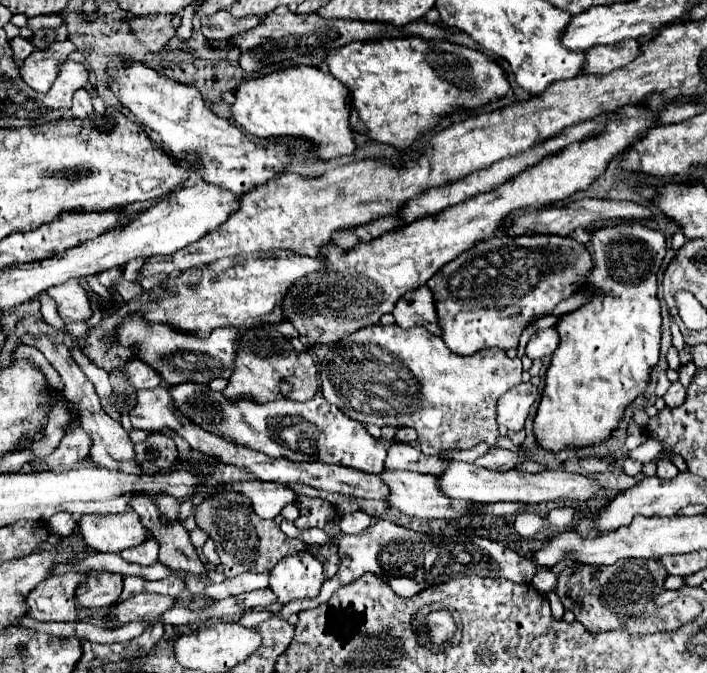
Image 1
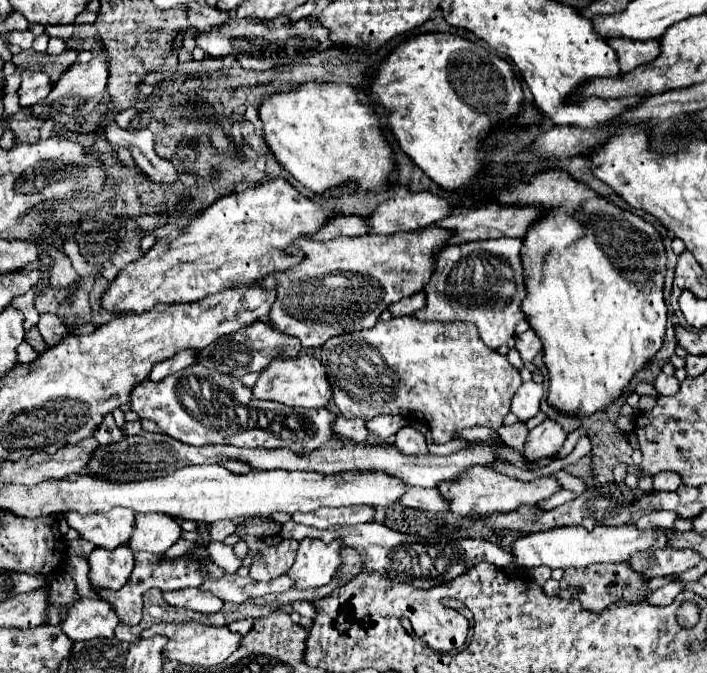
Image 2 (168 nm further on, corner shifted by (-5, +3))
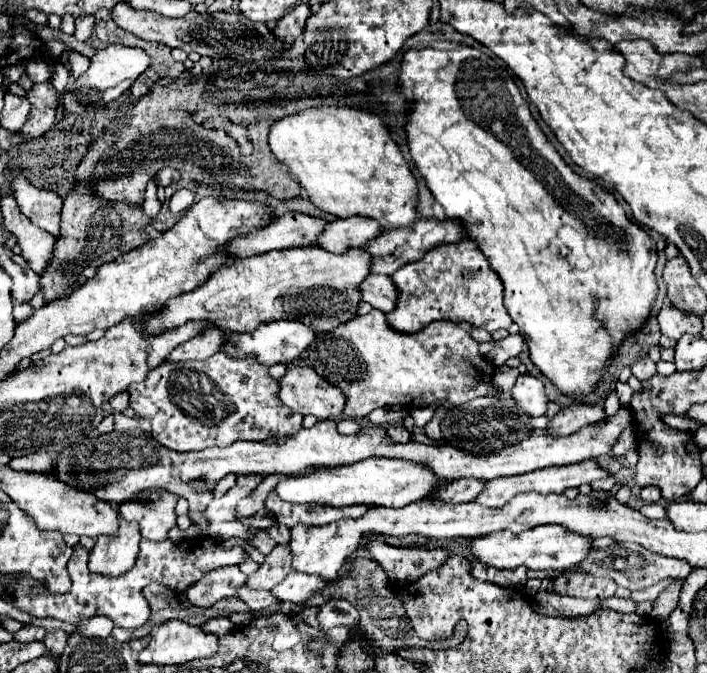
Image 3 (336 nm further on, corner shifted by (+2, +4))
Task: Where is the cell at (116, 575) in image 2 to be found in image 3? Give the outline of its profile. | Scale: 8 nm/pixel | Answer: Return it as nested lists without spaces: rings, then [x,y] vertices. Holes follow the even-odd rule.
[[[119,518],[117,536],[101,534],[89,556],[89,570],[105,576],[121,576],[137,562],[141,532],[137,522],[125,522]]]

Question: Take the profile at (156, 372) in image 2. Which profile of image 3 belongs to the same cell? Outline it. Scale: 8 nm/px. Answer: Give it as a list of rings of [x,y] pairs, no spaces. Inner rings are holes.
[[[205,326],[197,336],[187,340],[185,344],[177,346],[169,354],[169,362],[185,362],[185,360],[207,360],[209,356],[217,354],[223,346],[227,336],[215,328],[215,326]]]

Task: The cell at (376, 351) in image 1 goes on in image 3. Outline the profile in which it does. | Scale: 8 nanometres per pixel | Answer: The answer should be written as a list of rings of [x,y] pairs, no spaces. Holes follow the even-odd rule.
[[[379,310],[355,316],[329,332],[317,334],[309,346],[309,362],[317,374],[345,390],[347,404],[343,412],[349,418],[363,418],[375,408],[393,404],[407,408],[439,404],[441,408],[425,426],[425,434],[439,440],[439,424],[445,410],[479,396],[499,394],[499,390],[489,384],[493,366],[479,354],[479,342],[469,336],[473,328],[469,323],[434,321],[433,326],[427,326],[421,334],[393,334],[393,330],[385,326],[383,316]]]

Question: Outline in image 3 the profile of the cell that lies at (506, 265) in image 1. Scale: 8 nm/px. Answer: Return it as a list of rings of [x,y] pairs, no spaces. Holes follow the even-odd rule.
[[[471,240],[435,246],[423,256],[423,260],[397,270],[391,280],[399,296],[395,308],[385,314],[385,320],[395,332],[415,334],[433,320],[451,320],[457,324],[469,322],[471,326],[485,328],[487,332],[507,328],[501,280]]]

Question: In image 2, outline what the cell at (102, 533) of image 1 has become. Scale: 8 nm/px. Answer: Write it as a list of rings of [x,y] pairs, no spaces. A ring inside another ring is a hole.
[[[120,507],[106,515],[90,515],[90,517],[66,513],[66,521],[80,533],[82,539],[104,549],[126,545],[134,531],[134,513]]]

